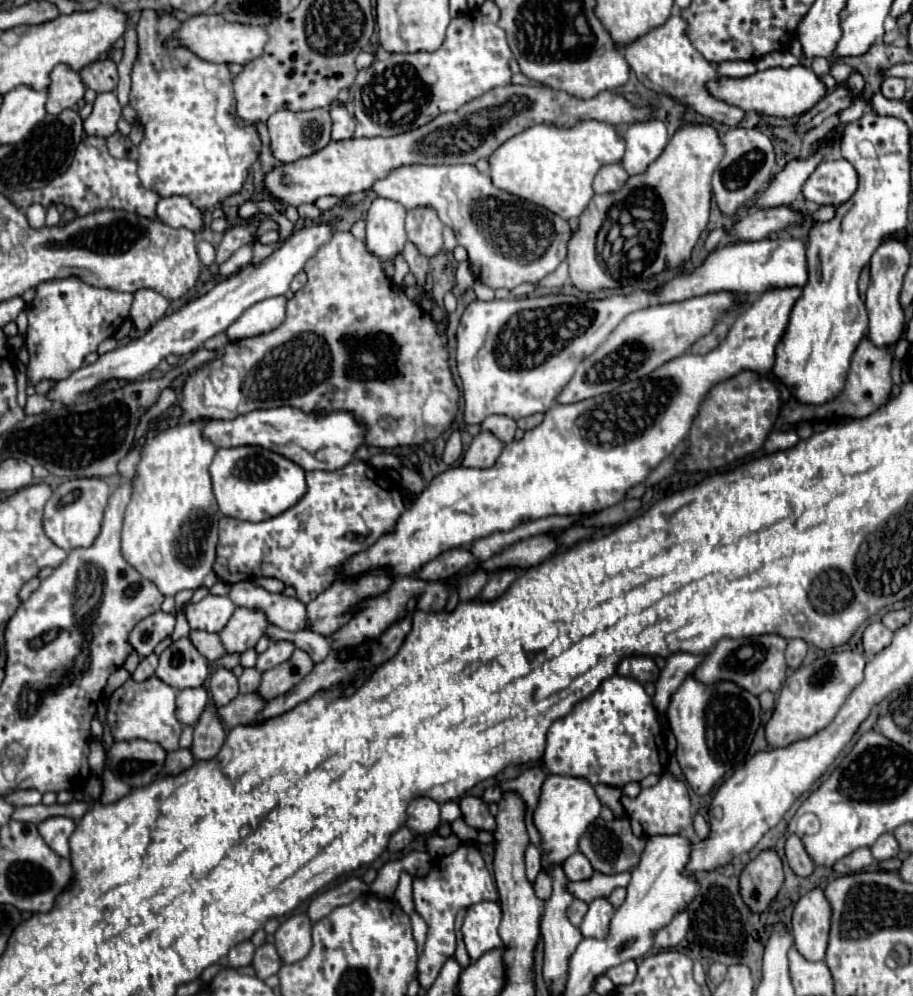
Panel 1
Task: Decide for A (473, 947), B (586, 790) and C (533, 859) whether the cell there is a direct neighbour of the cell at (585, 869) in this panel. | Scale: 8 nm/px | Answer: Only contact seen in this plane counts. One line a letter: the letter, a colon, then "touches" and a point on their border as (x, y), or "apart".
A: apart
B: touches (570, 855)
C: apart

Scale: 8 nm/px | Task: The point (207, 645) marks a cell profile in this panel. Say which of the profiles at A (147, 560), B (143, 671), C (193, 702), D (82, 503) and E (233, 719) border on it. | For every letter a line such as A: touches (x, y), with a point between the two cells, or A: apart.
A: apart
B: apart
C: apart
D: apart
E: apart

